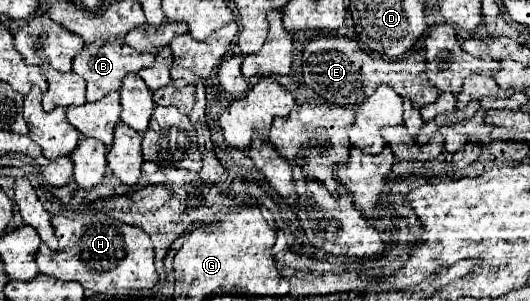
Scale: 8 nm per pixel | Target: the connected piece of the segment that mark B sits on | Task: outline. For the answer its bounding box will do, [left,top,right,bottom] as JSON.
[72,39,154,101]

